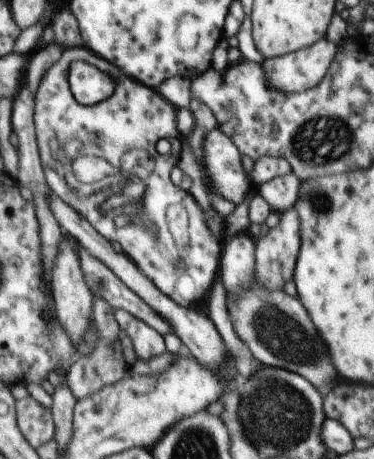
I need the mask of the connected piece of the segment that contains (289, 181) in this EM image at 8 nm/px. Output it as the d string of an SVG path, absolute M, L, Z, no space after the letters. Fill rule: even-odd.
M292 171L289 175L273 178L257 187L257 193L275 212L282 213L294 207L299 197L301 180Z

